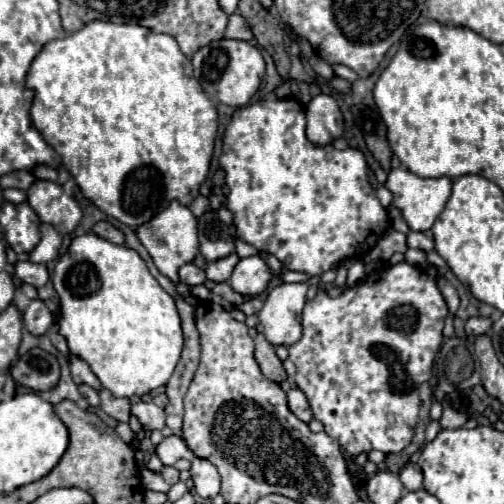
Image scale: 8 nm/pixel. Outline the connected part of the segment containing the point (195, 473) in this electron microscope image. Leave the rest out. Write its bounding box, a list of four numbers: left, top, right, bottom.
[191,458,219,498]

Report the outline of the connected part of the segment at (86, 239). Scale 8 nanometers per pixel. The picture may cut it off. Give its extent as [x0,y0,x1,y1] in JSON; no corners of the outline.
[53,234,183,396]

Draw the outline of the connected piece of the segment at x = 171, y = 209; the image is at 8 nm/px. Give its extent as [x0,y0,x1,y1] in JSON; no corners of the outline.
[135,202,199,284]

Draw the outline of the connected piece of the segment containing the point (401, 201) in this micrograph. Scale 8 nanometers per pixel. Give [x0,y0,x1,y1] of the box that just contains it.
[385,166,451,232]

